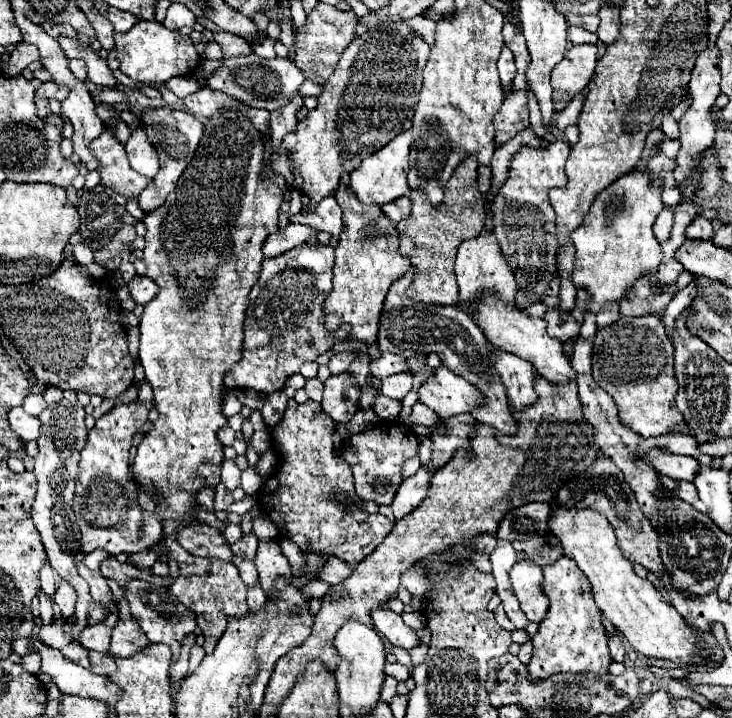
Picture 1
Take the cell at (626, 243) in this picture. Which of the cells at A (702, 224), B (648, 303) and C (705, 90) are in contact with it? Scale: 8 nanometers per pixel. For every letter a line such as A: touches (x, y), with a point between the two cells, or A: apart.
A: apart
B: touches (631, 285)
C: touches (661, 257)

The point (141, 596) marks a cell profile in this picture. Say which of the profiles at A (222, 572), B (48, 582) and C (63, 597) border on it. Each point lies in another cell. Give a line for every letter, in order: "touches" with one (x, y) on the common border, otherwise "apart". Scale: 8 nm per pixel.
A: touches (185, 605)
B: apart
C: apart

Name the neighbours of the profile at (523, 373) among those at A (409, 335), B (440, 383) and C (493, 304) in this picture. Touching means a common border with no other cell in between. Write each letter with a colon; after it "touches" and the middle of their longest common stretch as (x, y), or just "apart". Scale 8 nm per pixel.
A: touches (499, 376)
B: apart
C: touches (518, 356)

